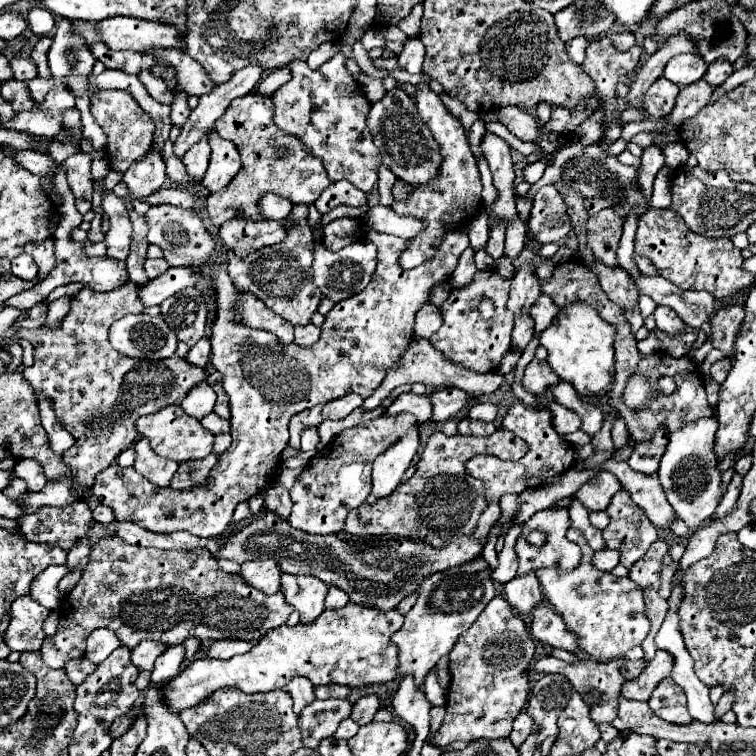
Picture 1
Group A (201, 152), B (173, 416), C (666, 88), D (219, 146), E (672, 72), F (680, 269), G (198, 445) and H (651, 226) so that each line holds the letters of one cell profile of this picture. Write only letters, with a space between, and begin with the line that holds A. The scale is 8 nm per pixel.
A
B G
C
D
E
F H

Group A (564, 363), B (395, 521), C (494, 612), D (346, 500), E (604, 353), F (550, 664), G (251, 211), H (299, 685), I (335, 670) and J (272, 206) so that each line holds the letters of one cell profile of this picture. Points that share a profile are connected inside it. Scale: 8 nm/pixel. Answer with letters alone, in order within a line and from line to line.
A E
B
C
D
F
G
H
I
J

